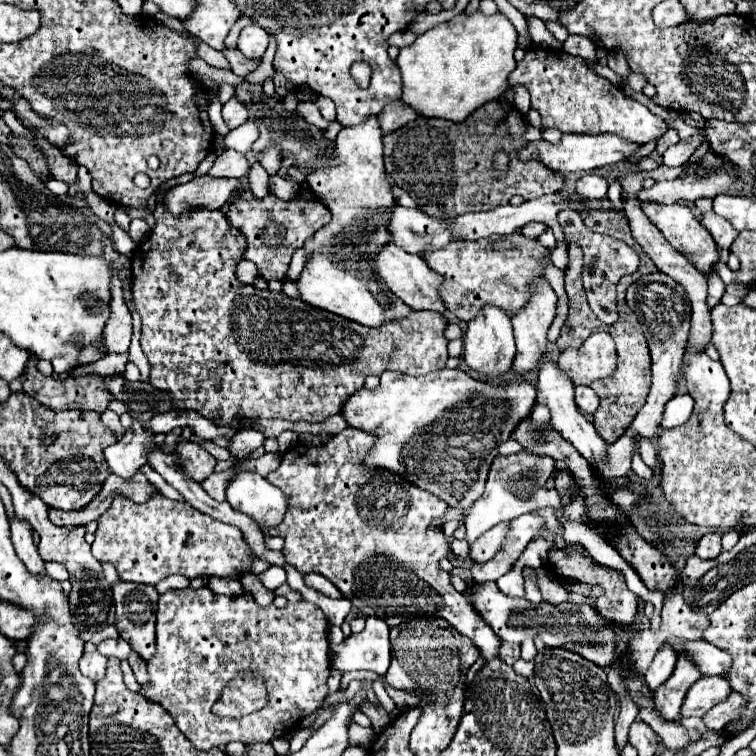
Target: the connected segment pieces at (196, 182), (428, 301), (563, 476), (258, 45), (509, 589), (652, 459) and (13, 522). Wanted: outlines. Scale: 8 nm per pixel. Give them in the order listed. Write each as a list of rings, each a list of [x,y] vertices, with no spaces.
[[[202,174],[186,184],[174,186],[166,192],[166,206],[172,214],[182,214],[188,208],[218,210],[242,188],[240,178],[212,178]]]
[[[386,244],[376,256],[374,264],[378,270],[378,276],[384,280],[384,284],[412,310],[434,310],[434,312],[444,312],[444,302],[438,296],[438,288],[442,284],[442,276],[436,274],[428,264],[424,262],[422,256],[418,254],[408,254],[406,250],[400,250],[396,244]]]
[[[560,472],[556,476],[556,490],[558,490],[558,494],[566,494],[572,486],[574,486],[574,482],[572,482],[572,476],[568,472]]]
[[[250,24],[242,28],[238,38],[238,50],[246,58],[262,58],[264,50],[268,46],[268,32],[256,24]]]
[[[516,566],[510,574],[504,574],[502,578],[498,578],[496,584],[508,596],[516,596],[516,598],[522,598],[524,596],[524,580],[522,580],[520,566]]]
[[[640,438],[640,440],[638,440],[638,444],[640,444],[640,454],[642,454],[644,462],[646,462],[650,468],[654,468],[654,466],[658,464],[658,460],[656,460],[656,448],[654,448],[654,444],[652,444],[648,438]]]
[[[12,516],[10,518],[10,532],[12,532],[12,544],[16,548],[18,558],[26,564],[26,568],[32,574],[42,574],[44,572],[44,560],[40,558],[34,542],[32,542],[32,526],[28,522]]]

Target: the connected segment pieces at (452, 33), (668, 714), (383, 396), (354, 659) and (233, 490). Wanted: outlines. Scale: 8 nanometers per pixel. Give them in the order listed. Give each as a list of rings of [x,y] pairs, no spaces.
[[[480,10],[470,16],[462,12],[452,20],[426,30],[416,38],[414,44],[402,48],[396,58],[404,84],[402,100],[426,118],[444,118],[452,122],[466,120],[480,104],[486,104],[488,100],[498,100],[508,90],[508,74],[516,66],[514,60],[514,50],[518,46],[516,40],[518,32],[502,12],[496,12],[492,16],[486,16]]]
[[[680,656],[678,664],[676,664],[676,672],[668,678],[668,682],[664,682],[664,686],[660,686],[656,692],[652,692],[654,710],[668,722],[678,720],[678,712],[680,712],[682,700],[686,696],[686,690],[700,676],[702,674],[696,670],[696,666],[692,666],[692,662],[688,658]]]
[[[440,368],[424,376],[408,376],[396,372],[384,372],[380,376],[380,386],[376,390],[362,388],[352,394],[344,404],[342,416],[348,426],[362,428],[378,436],[378,442],[366,456],[366,466],[388,468],[408,482],[436,494],[446,500],[448,506],[460,506],[468,510],[474,500],[482,496],[486,476],[492,460],[498,456],[498,446],[506,442],[516,426],[530,416],[536,402],[536,386],[530,380],[512,380],[506,384],[490,384],[468,376],[460,368]]]
[[[366,618],[362,634],[352,634],[344,644],[332,646],[332,668],[340,672],[372,670],[386,674],[390,666],[390,640],[388,624],[380,618]]]
[[[238,468],[236,476],[230,480],[226,496],[234,510],[256,520],[262,530],[278,526],[288,510],[288,498],[278,486],[272,486],[260,474],[244,472],[242,468]]]

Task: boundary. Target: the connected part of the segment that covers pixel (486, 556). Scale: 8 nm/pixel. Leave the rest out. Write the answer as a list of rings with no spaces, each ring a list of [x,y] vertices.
[[[502,522],[502,524],[498,524],[498,528],[492,528],[492,532],[482,534],[470,546],[470,558],[474,562],[486,562],[486,560],[490,560],[500,550],[500,544],[504,542],[506,532],[508,532],[508,524]]]

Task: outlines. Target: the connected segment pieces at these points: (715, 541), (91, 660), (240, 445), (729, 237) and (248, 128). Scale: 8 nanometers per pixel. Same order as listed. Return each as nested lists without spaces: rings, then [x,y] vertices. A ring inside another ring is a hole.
[[[708,532],[698,540],[696,546],[696,556],[700,558],[716,558],[716,554],[720,554],[722,546],[720,546],[720,534],[718,532]]]
[[[98,652],[92,654],[84,654],[80,658],[80,672],[88,678],[92,678],[94,682],[102,680],[106,674],[106,656],[100,656]]]
[[[244,428],[244,430],[238,430],[236,436],[232,438],[230,442],[230,452],[236,456],[236,458],[244,458],[248,452],[260,448],[264,444],[264,434],[260,430],[254,430],[254,428]]]
[[[708,212],[708,214],[702,214],[700,216],[700,222],[704,224],[704,228],[712,234],[714,242],[718,244],[718,248],[726,248],[730,250],[734,238],[740,234],[726,218],[720,218],[718,214],[714,212]]]
[[[246,122],[242,126],[230,130],[226,136],[216,136],[216,140],[222,140],[222,144],[226,148],[234,148],[242,154],[250,152],[250,146],[256,138],[258,138],[258,130],[256,130],[256,124],[252,124],[252,122]]]

